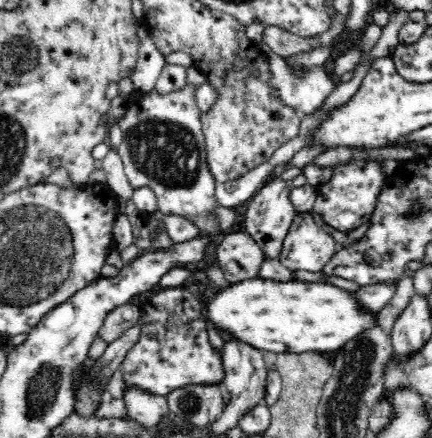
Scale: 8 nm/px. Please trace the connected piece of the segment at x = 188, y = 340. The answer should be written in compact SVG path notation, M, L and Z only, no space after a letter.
M183 287L157 289L144 297L139 306L140 341L123 361L123 378L127 389L138 387L166 397L187 385L220 386L224 383L222 353L210 343L209 325L201 305L201 301Z

